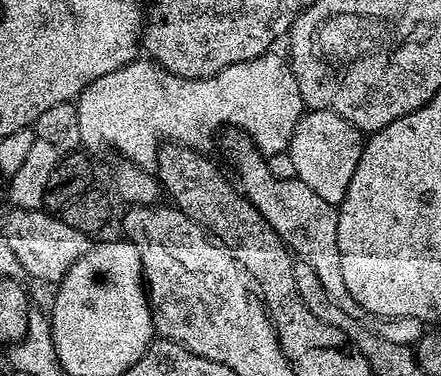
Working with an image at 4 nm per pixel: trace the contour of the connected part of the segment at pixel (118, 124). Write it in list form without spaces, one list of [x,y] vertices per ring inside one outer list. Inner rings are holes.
[[[276,51],[263,53],[249,61],[234,63],[218,71],[213,77],[199,79],[176,77],[161,69],[151,59],[137,59],[129,65],[118,67],[118,71],[110,71],[110,75],[102,75],[102,79],[94,79],[94,83],[80,92],[74,104],[81,132],[80,144],[85,150],[104,149],[109,145],[121,153],[119,156],[123,160],[141,167],[155,166],[156,154],[165,143],[186,145],[189,149],[199,150],[204,147],[200,145],[207,143],[208,136],[218,132],[223,125],[233,125],[238,129],[236,131],[247,134],[261,154],[283,154],[292,142],[294,127],[306,112],[304,100],[298,91],[298,79],[292,74],[292,66],[285,58],[283,61]]]

